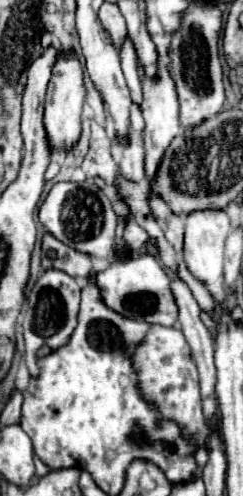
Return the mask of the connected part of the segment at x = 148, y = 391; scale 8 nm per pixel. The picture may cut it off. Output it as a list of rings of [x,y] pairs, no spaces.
[[[151,325],[147,335],[131,355],[131,365],[137,373],[137,387],[141,391],[141,397],[159,411],[161,419],[175,421],[185,439],[195,437],[193,441],[197,443],[197,447],[205,447],[205,439],[217,425],[217,417],[207,419],[203,415],[197,367],[191,359],[191,349],[187,347],[183,333],[175,327]]]

